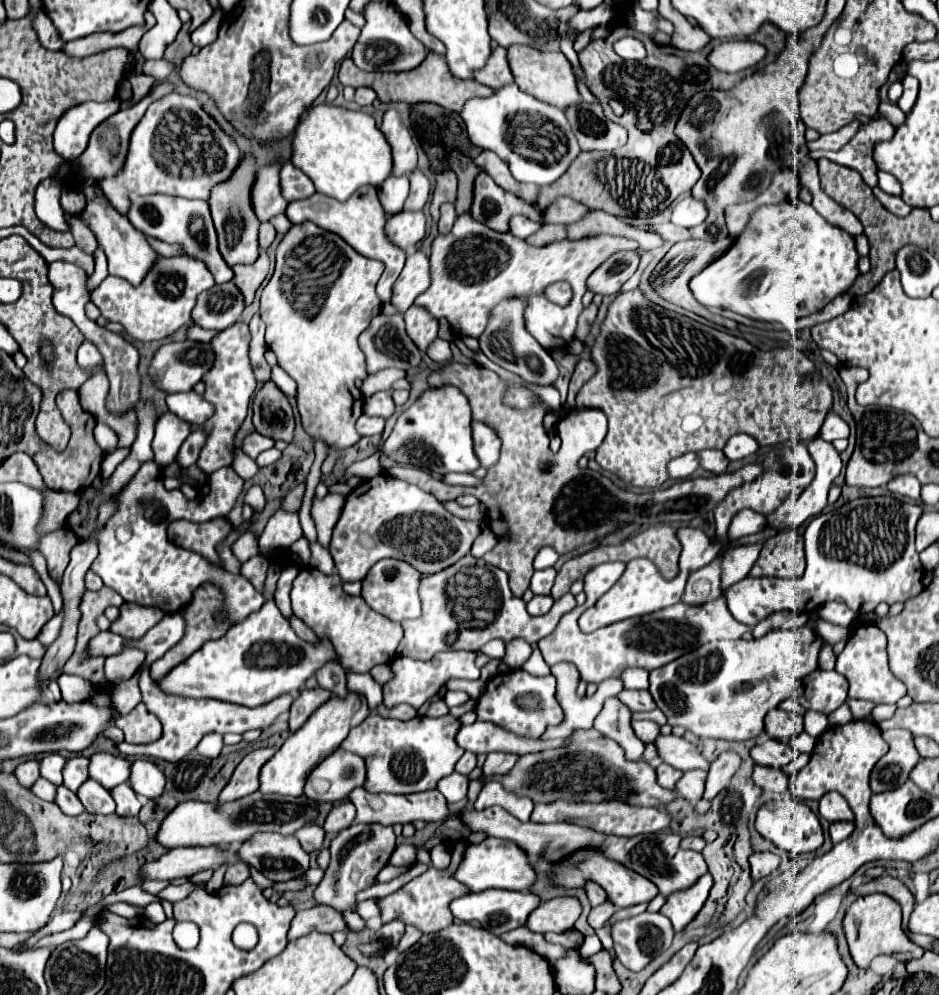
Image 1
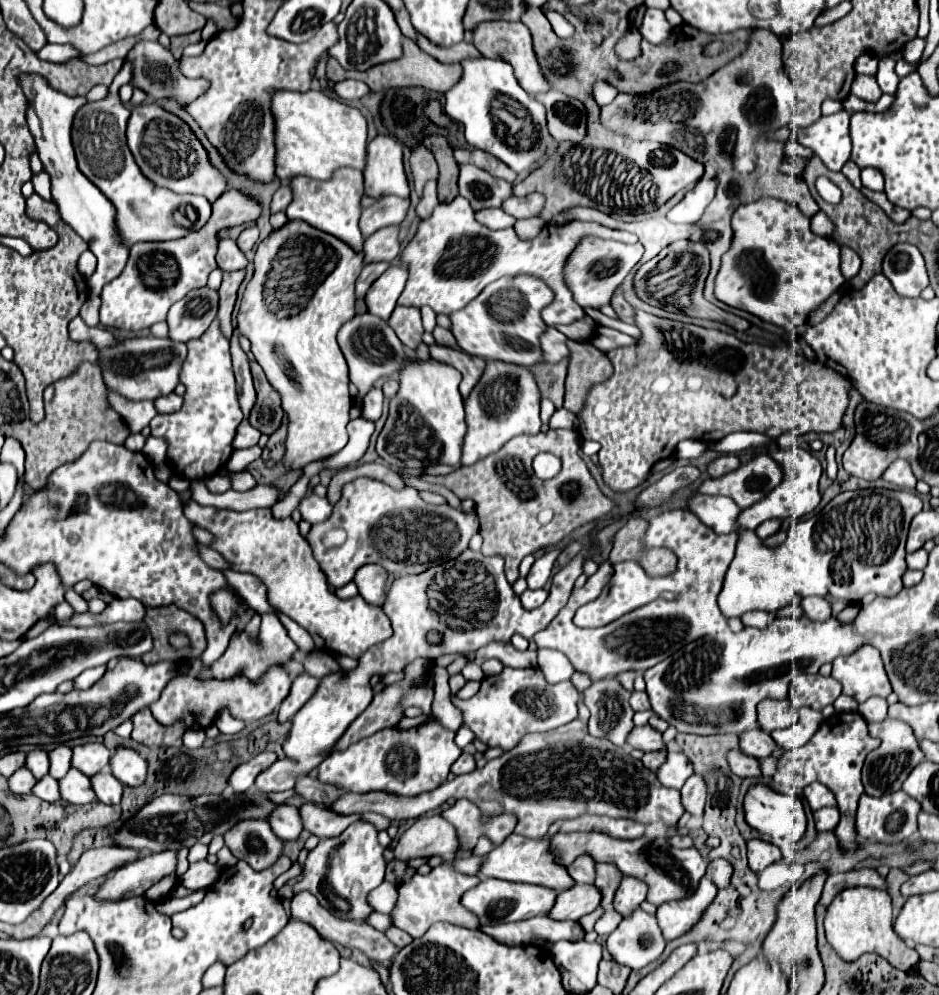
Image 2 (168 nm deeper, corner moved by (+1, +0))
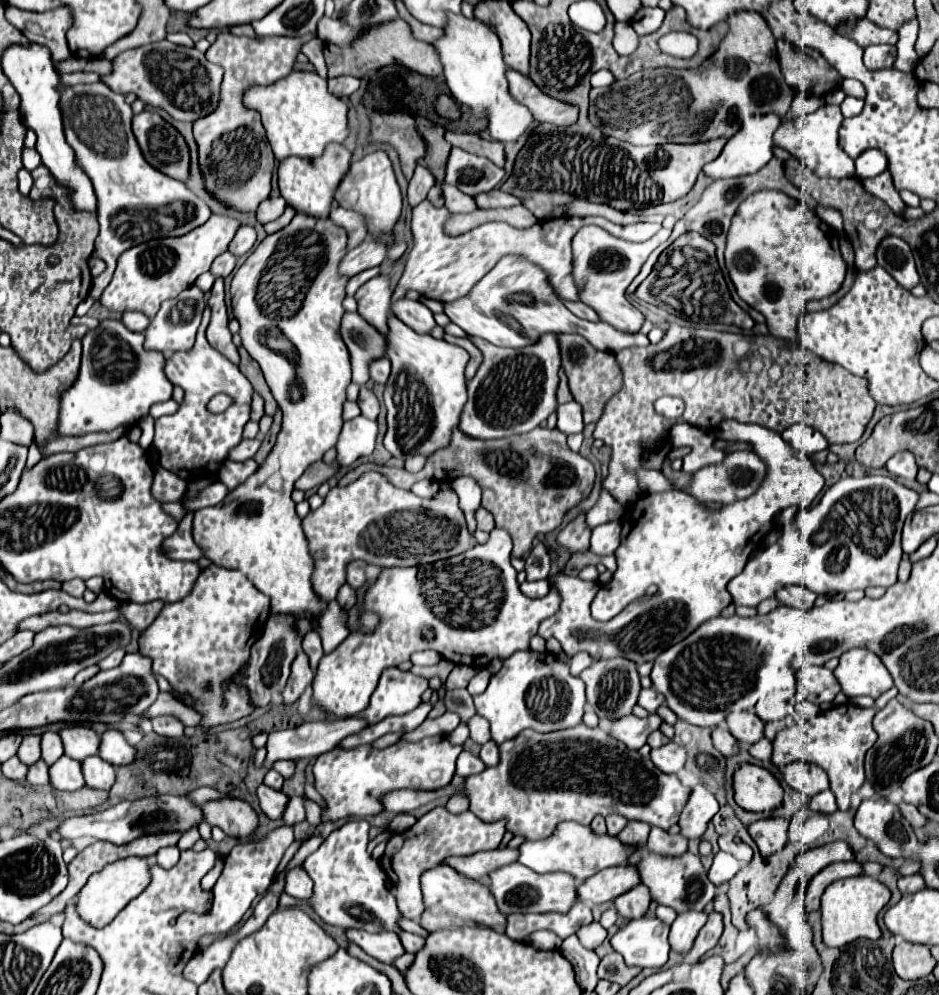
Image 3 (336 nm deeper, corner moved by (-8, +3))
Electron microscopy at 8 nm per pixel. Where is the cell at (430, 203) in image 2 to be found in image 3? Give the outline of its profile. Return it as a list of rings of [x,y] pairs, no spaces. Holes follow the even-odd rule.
[[[418,165],[416,171],[414,171],[414,179],[412,179],[410,185],[408,185],[408,203],[410,203],[412,207],[416,207],[418,203],[422,203],[422,201],[426,199],[428,191],[430,191],[434,185],[436,185],[434,175],[432,175],[426,167]]]

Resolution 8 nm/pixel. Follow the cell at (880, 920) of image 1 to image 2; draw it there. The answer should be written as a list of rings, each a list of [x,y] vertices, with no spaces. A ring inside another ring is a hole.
[[[845,888],[841,890],[825,912],[825,936],[833,950],[843,960],[855,960],[865,952],[875,952],[883,956],[897,970],[911,970],[919,962],[919,954],[915,948],[907,946],[893,930],[893,914],[891,914],[891,896],[885,890],[877,888]]]

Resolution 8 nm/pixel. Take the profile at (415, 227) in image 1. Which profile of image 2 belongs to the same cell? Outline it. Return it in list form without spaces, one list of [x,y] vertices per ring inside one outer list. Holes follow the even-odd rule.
[[[387,226],[371,234],[363,244],[363,264],[369,262],[389,262],[399,256],[399,226]]]

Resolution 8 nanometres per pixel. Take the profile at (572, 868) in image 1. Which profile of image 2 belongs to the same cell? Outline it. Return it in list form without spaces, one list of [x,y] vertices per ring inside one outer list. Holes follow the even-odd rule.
[[[625,876],[619,884],[619,890],[615,892],[614,909],[619,914],[623,914],[623,918],[627,918],[633,914],[633,910],[639,908],[639,904],[645,900],[645,896],[647,896],[647,884],[637,878]]]

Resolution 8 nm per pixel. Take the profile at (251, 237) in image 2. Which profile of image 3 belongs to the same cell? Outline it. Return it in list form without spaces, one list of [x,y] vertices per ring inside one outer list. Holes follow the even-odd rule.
[[[242,225],[238,229],[238,233],[236,233],[236,237],[232,239],[228,251],[232,251],[238,257],[242,257],[254,247],[254,243],[256,243],[256,229],[250,227],[250,225]]]

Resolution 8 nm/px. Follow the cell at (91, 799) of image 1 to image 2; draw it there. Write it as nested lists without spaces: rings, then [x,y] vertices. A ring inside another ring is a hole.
[[[69,768],[69,772],[57,782],[61,798],[69,804],[87,804],[97,800],[95,792],[91,790],[91,782],[87,782],[87,776],[75,768]]]

